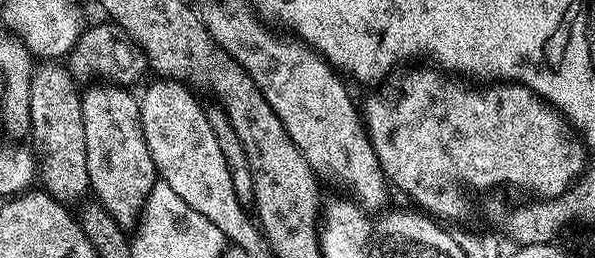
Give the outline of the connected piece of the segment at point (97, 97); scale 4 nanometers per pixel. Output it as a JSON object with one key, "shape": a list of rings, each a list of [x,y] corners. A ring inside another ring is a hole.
{"shape":[[[92,84],[87,91],[86,89],[81,93],[80,103],[82,104],[82,129],[86,131],[86,172],[88,173],[88,184],[91,193],[94,195],[95,201],[102,204],[102,208],[106,208],[106,212],[110,212],[110,216],[114,216],[114,220],[122,227],[135,227],[142,208],[148,199],[148,193],[153,184],[158,180],[155,164],[150,158],[150,149],[146,146],[146,139],[142,132],[142,120],[139,118],[139,104],[137,102],[137,95],[131,89],[115,84]]]}

